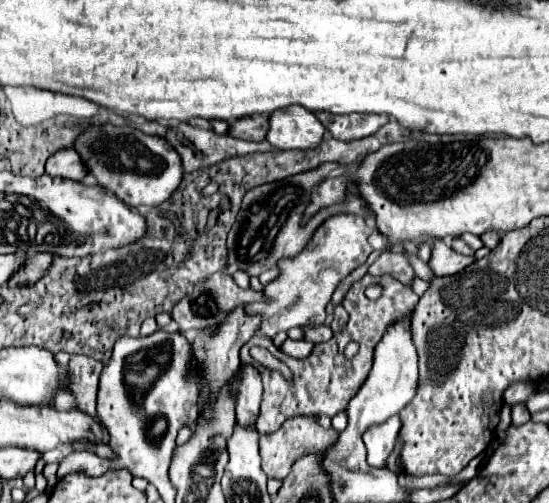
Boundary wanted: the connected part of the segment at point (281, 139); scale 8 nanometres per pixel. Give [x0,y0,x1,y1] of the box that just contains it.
[266,108,324,150]

